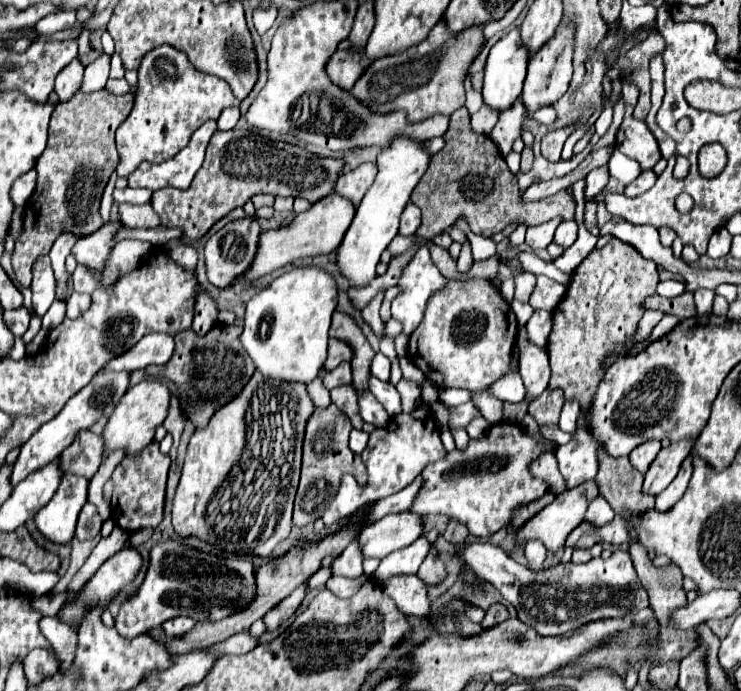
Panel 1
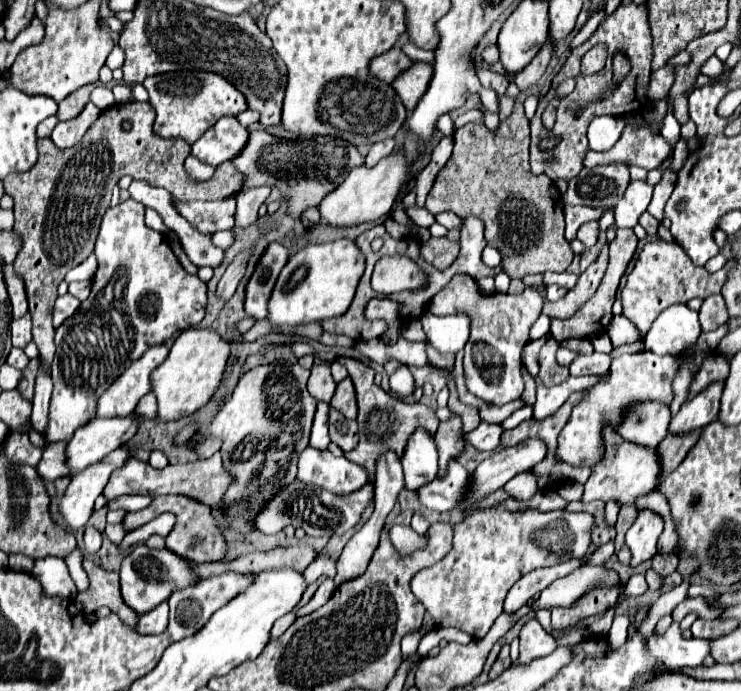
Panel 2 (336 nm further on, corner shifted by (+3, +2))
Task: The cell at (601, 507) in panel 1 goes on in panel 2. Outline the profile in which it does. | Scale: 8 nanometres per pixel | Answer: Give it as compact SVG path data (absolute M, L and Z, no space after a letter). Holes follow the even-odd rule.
M484 509L454 525L454 545L452 551L432 567L418 571L412 579L412 593L426 607L426 611L434 617L440 627L456 627L466 631L474 639L482 639L496 617L504 609L504 599L510 587L532 569L556 565L570 557L584 557L590 547L592 529L596 525L596 517L590 513L568 513L568 511L526 511L512 513L506 509Z

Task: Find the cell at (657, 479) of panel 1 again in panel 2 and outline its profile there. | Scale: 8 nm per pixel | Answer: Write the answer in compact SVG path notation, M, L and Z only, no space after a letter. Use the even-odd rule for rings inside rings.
M712 383L708 389L692 397L688 403L684 403L678 411L678 415L670 421L670 433L684 435L688 431L696 431L706 427L708 423L718 419L720 409L720 395L722 395L724 383Z

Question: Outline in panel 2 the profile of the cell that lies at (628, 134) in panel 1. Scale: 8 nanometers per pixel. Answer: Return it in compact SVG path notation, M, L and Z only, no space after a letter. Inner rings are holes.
M642 113L624 115L626 127L618 143L602 153L588 151L584 157L584 167L596 165L612 165L612 163L628 163L644 169L658 169L664 157L670 153L670 143L654 133L648 125L642 125Z

